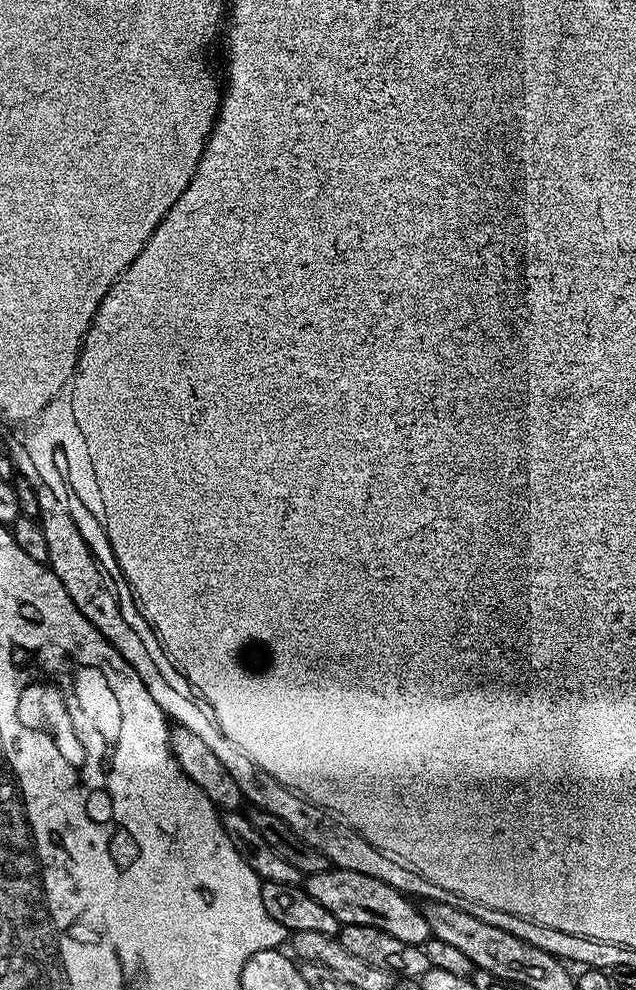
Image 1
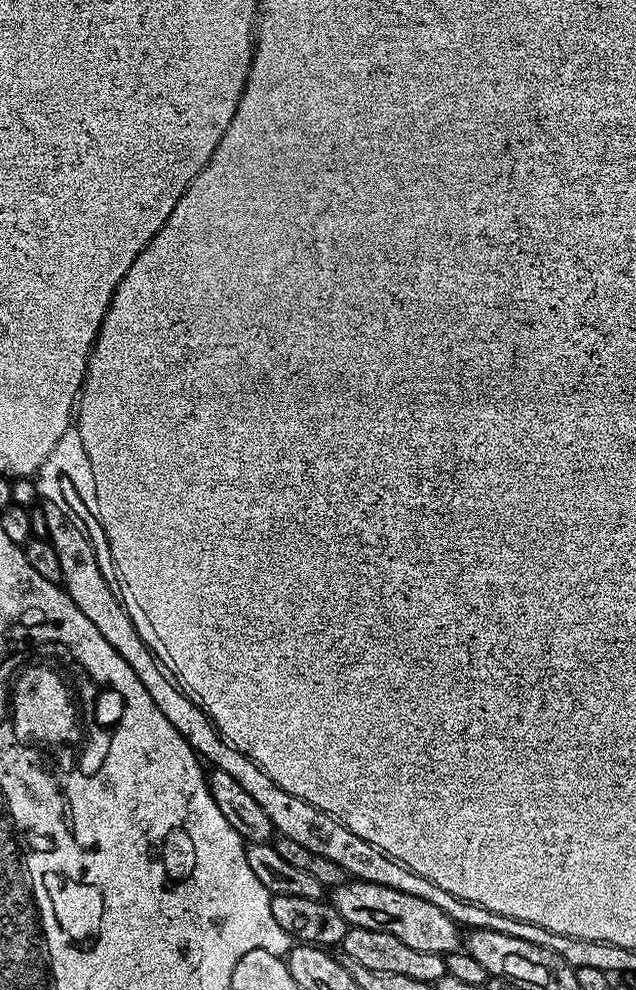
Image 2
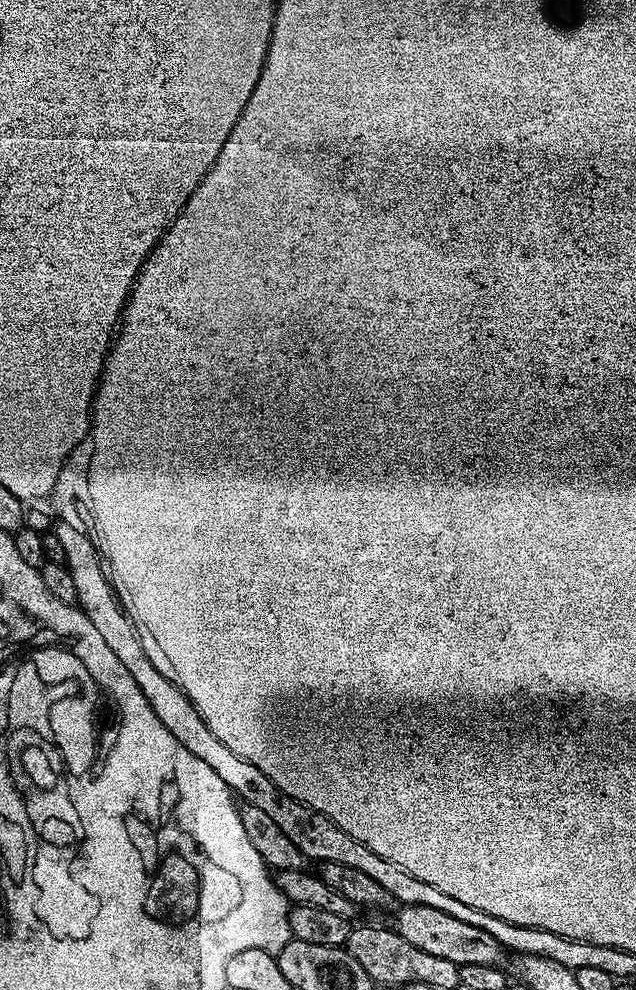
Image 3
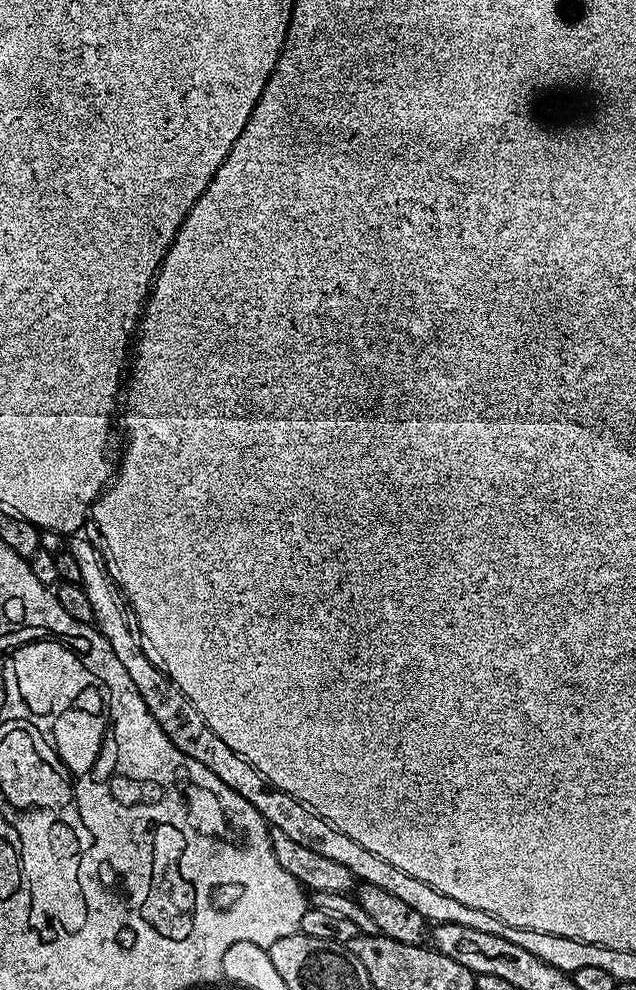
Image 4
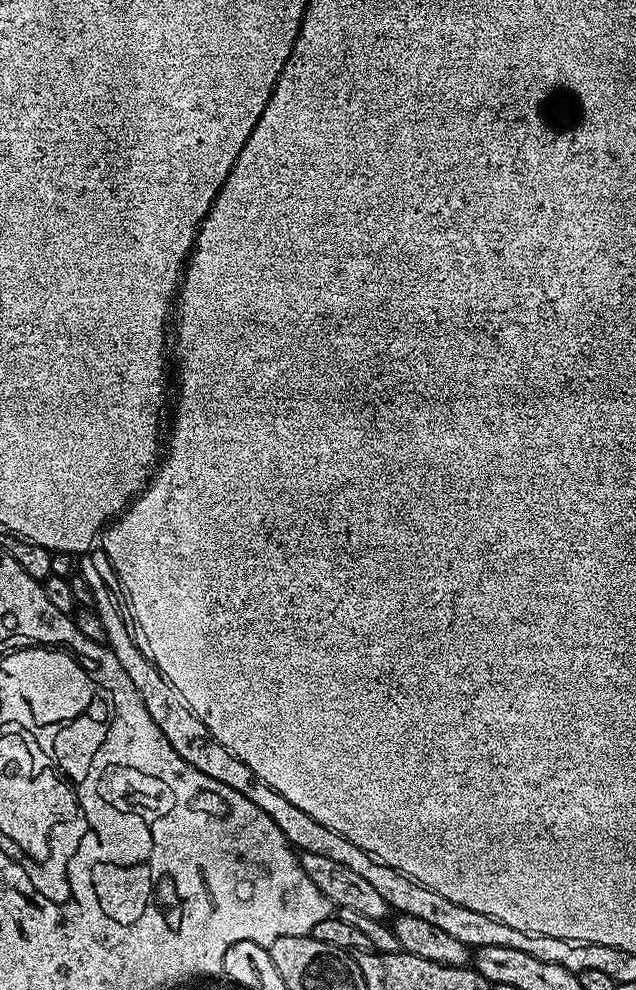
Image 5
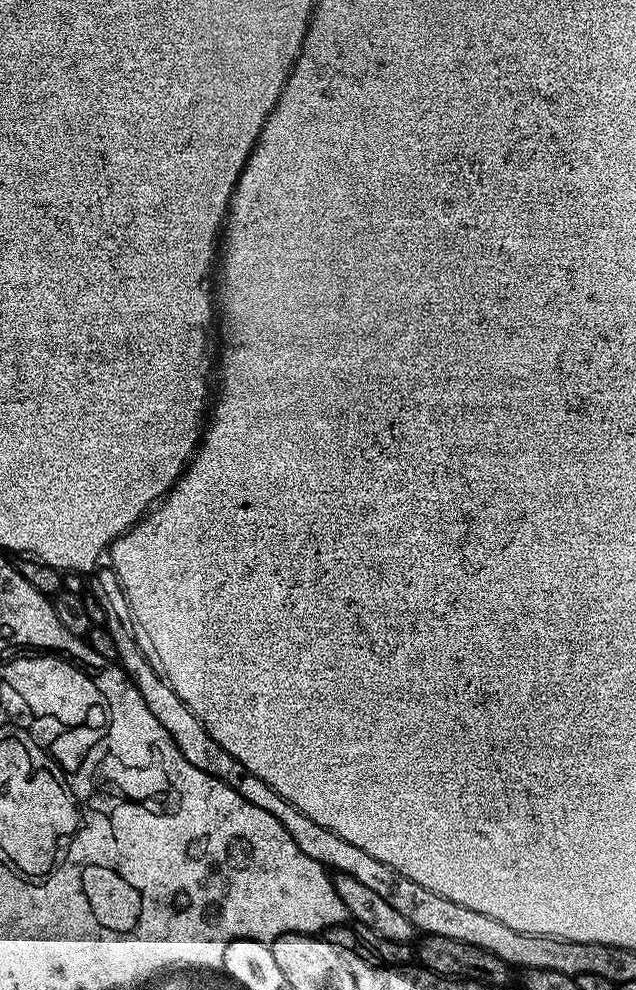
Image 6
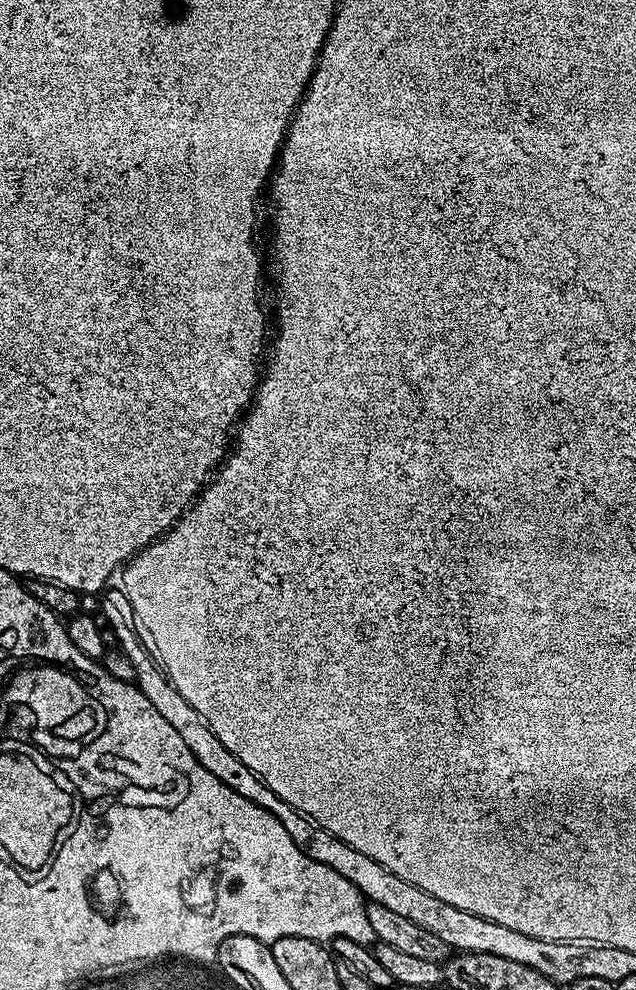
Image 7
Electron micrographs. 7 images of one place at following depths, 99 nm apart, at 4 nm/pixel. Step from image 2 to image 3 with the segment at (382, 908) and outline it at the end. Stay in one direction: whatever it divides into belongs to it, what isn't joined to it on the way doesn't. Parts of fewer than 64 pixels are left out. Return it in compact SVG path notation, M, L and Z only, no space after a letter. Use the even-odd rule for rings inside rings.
M405 904L396 914L394 931L402 938L406 938L410 946L418 946L418 950L426 950L426 954L446 958L449 962L458 965L469 963L494 967L504 964L506 949L498 942L498 938L486 934L486 930L478 930L478 926L470 926L470 922L462 922L454 918L454 914L446 914L446 910L434 910L434 906L421 904Z

